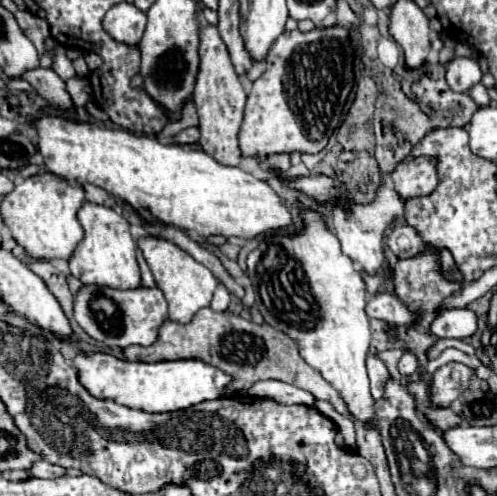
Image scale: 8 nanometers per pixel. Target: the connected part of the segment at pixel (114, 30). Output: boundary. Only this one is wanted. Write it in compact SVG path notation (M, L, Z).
M129 2L113 6L103 18L103 28L107 30L107 34L127 46L137 46L137 42L143 36L145 24L147 24L145 12L141 12L135 4Z

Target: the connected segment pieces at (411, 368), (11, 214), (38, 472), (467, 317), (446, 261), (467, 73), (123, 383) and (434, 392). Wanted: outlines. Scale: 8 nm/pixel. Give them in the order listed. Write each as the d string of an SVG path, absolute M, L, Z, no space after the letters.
M405 350L405 354L399 360L399 372L403 376L411 376L417 370L417 356L413 350Z
M43 172L43 174L35 174L35 176L21 180L13 188L13 192L9 192L5 196L5 200L1 204L1 216L7 224L7 228L11 230L13 238L17 240L17 244L21 244L33 258L45 258L45 260L63 258L63 260L69 260L69 256L73 254L73 248L83 238L83 228L77 222L77 210L81 208L83 202L85 202L85 192L79 184L69 184L67 180L63 180L63 178L59 178L51 172Z
M39 460L39 462L35 462L35 464L31 466L29 472L31 472L31 476L35 476L35 478L59 478L59 476L65 474L65 468L55 466L55 464L47 462L47 460Z
M469 308L443 310L429 328L439 338L469 338L477 332L477 314Z
M447 250L439 252L439 256L441 256L441 266L443 266L443 272L445 272L445 276L447 276L447 278L453 278L453 280L459 280L459 272L455 270L453 256L451 256Z
M453 58L447 64L447 84L455 92L467 92L473 84L481 82L481 68L473 58Z
M79 354L75 356L81 384L95 398L109 398L127 408L143 412L175 412L191 408L205 400L231 396L233 378L223 370L201 360L171 360L171 362L127 362L111 354Z
M449 362L431 376L431 402L435 406L451 406L467 388L473 368L461 362Z

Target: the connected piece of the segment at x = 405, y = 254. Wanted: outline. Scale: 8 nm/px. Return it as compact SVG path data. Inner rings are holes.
M399 224L395 226L395 230L391 232L391 236L387 238L387 248L397 256L397 258L411 258L417 252L423 250L423 240L417 236L417 232L407 226L407 224Z

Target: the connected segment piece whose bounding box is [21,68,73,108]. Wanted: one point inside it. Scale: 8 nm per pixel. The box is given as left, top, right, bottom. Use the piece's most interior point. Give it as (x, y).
(47, 83)

